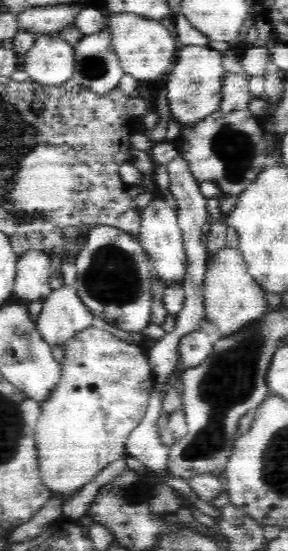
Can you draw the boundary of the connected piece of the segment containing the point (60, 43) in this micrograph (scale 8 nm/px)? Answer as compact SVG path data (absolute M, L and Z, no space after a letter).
M58 34L38 35L34 46L21 56L21 65L30 80L43 85L59 85L74 74L75 48Z

